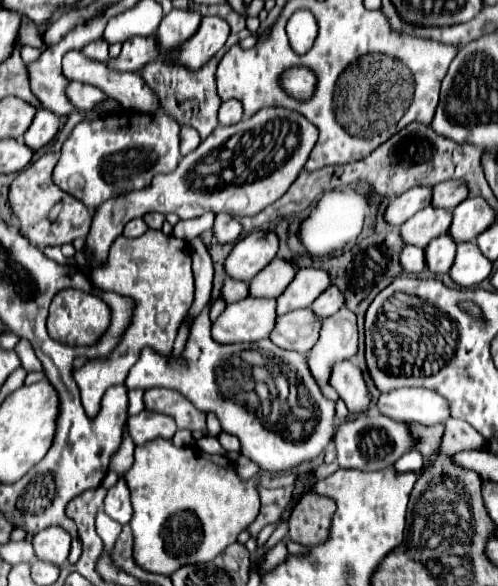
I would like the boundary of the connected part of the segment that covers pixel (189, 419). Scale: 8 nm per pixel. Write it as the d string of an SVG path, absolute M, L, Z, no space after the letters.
M160 387L160 389L148 389L148 391L144 393L144 404L145 409L148 411L158 411L158 413L162 413L162 415L174 417L178 429L202 431L204 435L208 435L208 431L206 431L206 415L204 415L202 411L198 411L184 395L178 395L178 391L174 391L174 389L162 389L162 387Z

